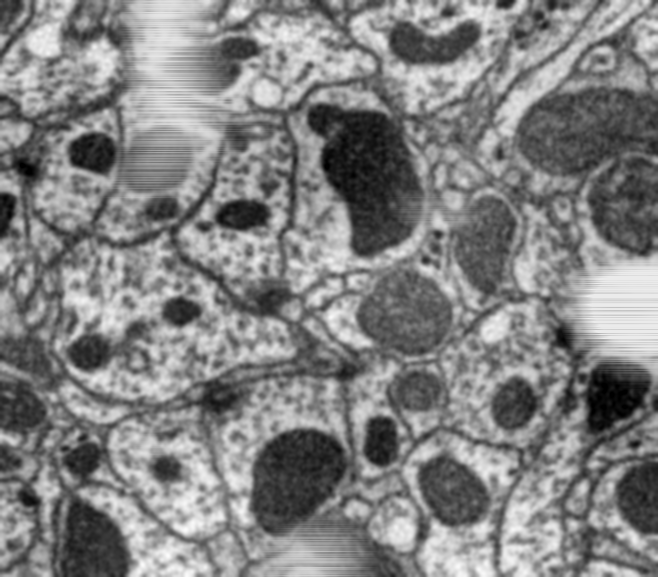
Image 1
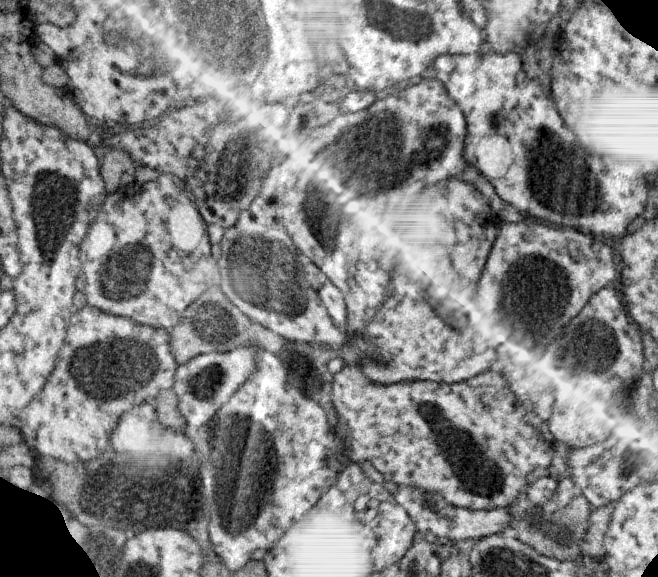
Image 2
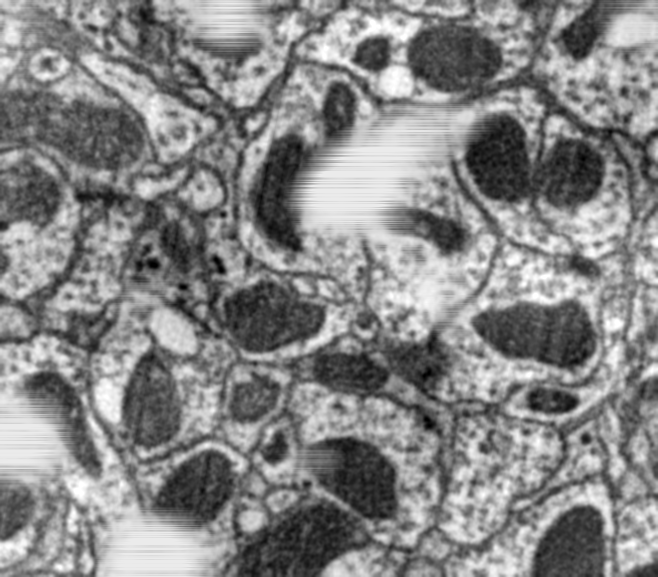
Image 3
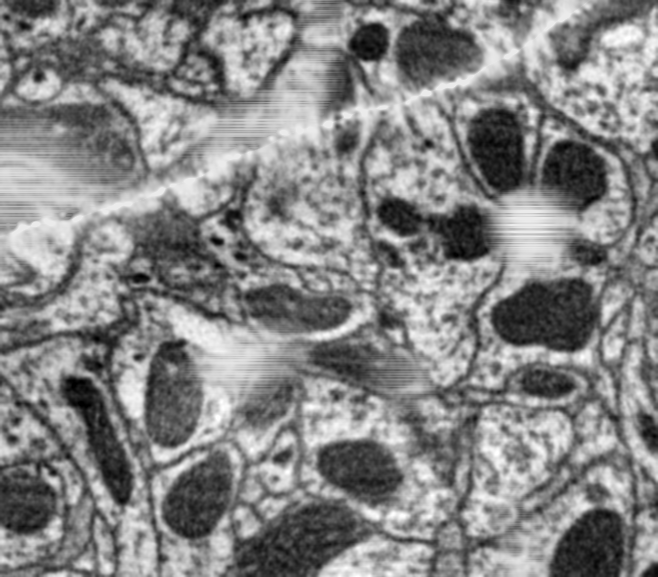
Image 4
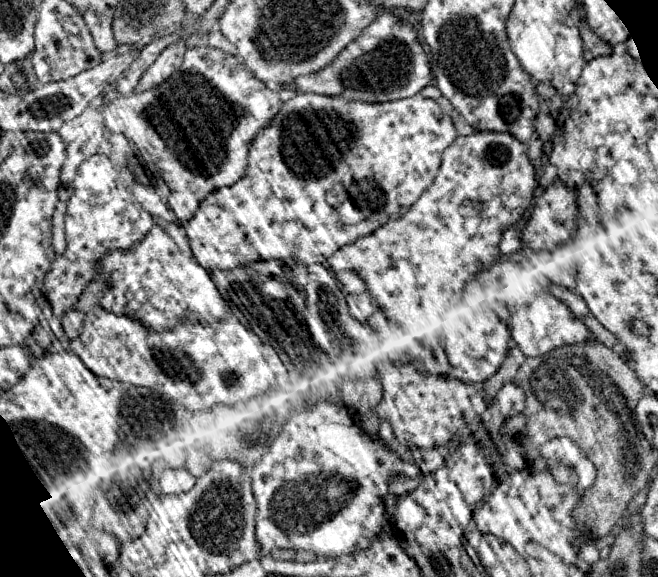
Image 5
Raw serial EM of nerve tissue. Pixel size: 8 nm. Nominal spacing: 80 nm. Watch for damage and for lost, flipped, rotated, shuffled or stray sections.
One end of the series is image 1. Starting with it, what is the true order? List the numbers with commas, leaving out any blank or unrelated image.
1, 2, 3, 4, 5

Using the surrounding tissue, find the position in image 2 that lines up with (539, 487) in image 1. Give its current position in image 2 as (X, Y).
(45, 315)

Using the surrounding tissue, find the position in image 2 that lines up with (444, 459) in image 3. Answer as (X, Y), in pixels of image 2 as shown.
(314, 500)

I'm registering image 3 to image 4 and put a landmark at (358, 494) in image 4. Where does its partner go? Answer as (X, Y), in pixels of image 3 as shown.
(350, 494)

